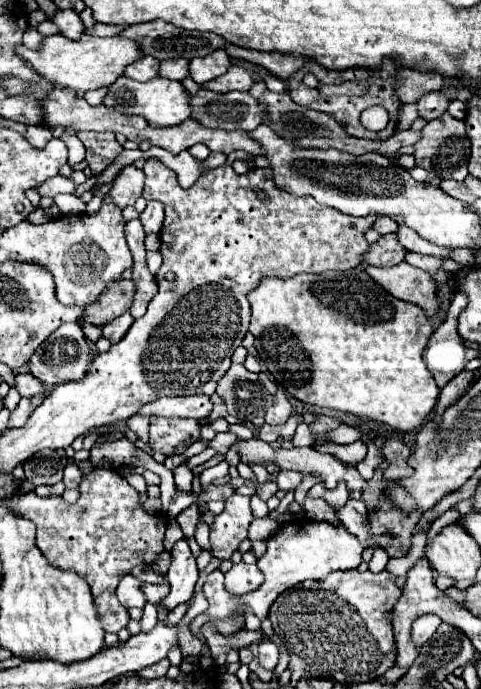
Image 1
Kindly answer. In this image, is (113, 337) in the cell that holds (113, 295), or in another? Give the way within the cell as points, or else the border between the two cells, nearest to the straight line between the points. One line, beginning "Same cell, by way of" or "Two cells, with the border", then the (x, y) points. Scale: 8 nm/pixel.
Two cells, with the border (101, 328), (104, 325), (110, 323), (110, 321), (116, 319), (116, 317), (119, 317), (120, 315), (129, 312)

